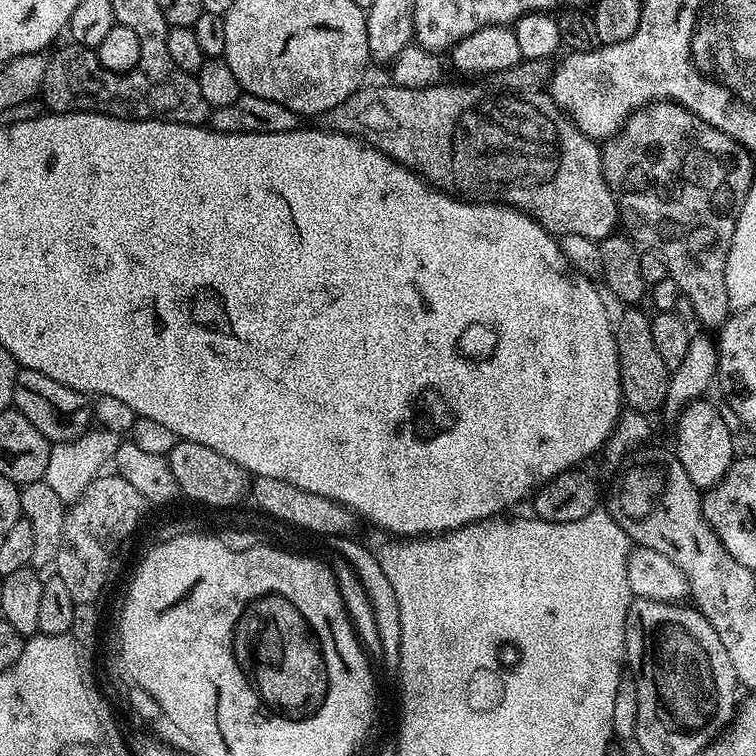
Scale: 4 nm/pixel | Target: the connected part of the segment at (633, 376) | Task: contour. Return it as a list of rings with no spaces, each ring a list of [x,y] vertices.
[[[636,306],[624,310],[620,316],[620,324],[615,325],[616,353],[620,363],[620,390],[622,400],[629,409],[645,413],[661,411],[664,408],[664,399],[668,393],[670,373],[666,362],[654,347],[654,334],[650,334],[652,321],[649,313],[639,312]]]

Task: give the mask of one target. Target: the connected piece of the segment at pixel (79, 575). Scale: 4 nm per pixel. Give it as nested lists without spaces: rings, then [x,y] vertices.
[[[101,474],[96,477],[90,486],[67,509],[65,514],[65,528],[62,534],[61,549],[58,550],[57,558],[54,563],[55,575],[62,578],[62,583],[70,589],[70,598],[78,603],[93,603],[99,601],[100,591],[104,588],[104,583],[108,580],[108,571],[112,568],[112,555],[120,548],[120,543],[135,530],[140,524],[140,515],[146,509],[146,501],[126,478],[119,474]]]

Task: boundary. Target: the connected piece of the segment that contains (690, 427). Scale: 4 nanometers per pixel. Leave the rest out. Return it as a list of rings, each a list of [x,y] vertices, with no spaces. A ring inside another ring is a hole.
[[[708,398],[692,400],[679,413],[680,421],[676,424],[676,448],[674,455],[678,461],[679,471],[688,475],[691,487],[696,490],[713,488],[732,465],[732,432],[724,421],[725,413],[715,408]],[[724,415],[724,416],[723,416]]]

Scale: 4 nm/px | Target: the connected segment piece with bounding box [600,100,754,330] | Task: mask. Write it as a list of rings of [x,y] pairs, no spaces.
[[[657,100],[644,105],[643,108],[637,108],[624,121],[619,132],[614,136],[609,136],[602,144],[600,165],[604,171],[608,188],[613,196],[616,197],[618,220],[622,225],[623,231],[641,249],[656,251],[660,255],[662,262],[666,262],[668,276],[674,278],[674,282],[678,282],[680,295],[690,298],[690,306],[694,306],[694,314],[697,321],[701,325],[704,323],[706,327],[712,328],[708,330],[719,329],[720,325],[728,321],[730,315],[728,299],[726,298],[726,274],[724,271],[726,270],[726,258],[730,254],[730,246],[734,238],[736,219],[739,218],[742,206],[746,202],[746,194],[754,187],[754,180],[752,180],[752,156],[753,153],[749,149],[743,148],[734,138],[730,138],[722,130],[710,126],[701,116],[694,114],[688,108],[683,108],[681,104],[676,103],[674,100]]]

